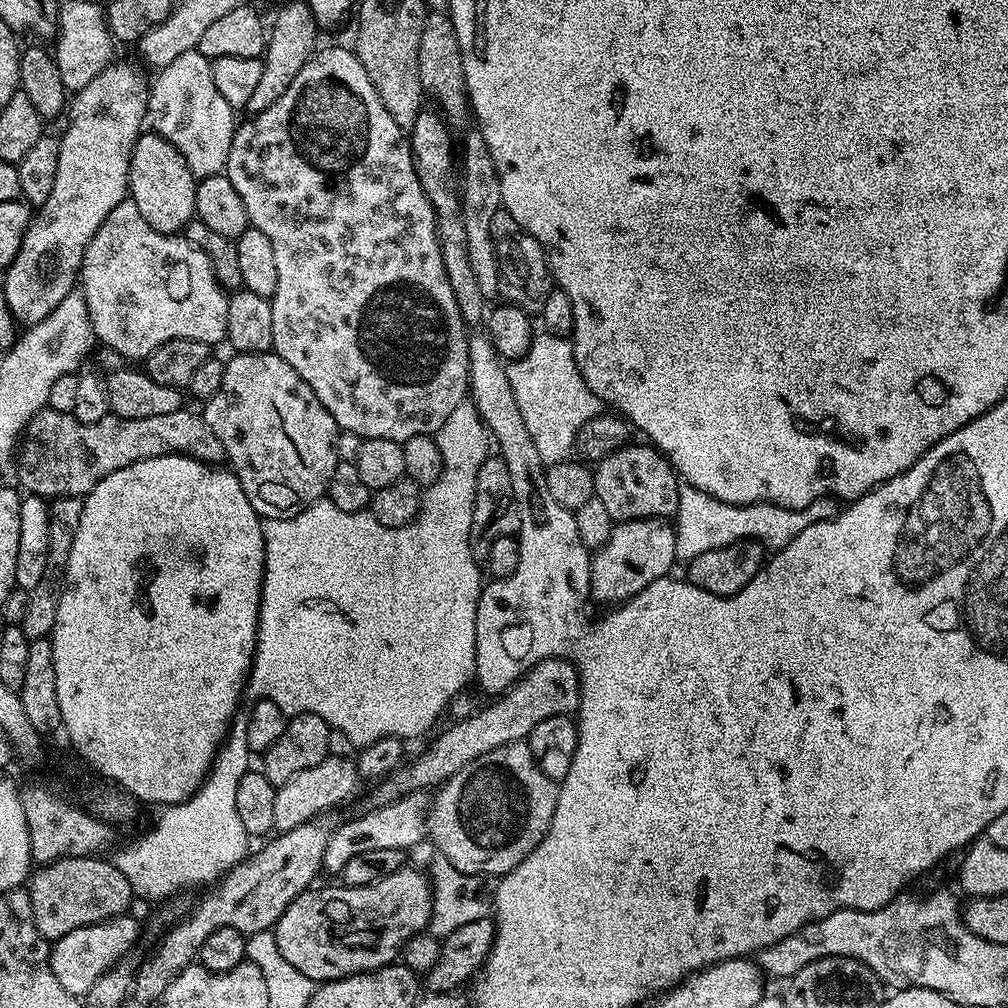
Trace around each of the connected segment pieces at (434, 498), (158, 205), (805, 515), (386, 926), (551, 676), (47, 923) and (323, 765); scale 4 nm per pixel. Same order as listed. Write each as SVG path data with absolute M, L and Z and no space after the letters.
M465 402L454 406L454 410L450 413L450 418L446 418L446 422L442 422L442 426L434 433L434 438L438 442L438 450L442 450L442 474L433 484L427 485L422 492L422 511L419 516L410 524L403 524L401 528L391 528L390 526L382 526L382 522L378 522L367 511L347 512L346 510L338 510L338 506L334 506L334 502L330 502L327 498L315 500L309 508L303 508L298 514L287 516L281 520L264 520L264 588L260 592L260 621L258 622L258 630L256 631L256 653L252 655L252 668L248 672L248 683L246 685L249 693L253 692L253 697L263 698L274 702L274 706L278 706L278 710L282 710L284 715L291 718L293 716L301 716L302 714L318 714L318 718L322 718L327 722L329 729L333 733L341 732L350 743L355 746L363 746L370 742L378 742L378 738L386 738L387 736L399 736L405 741L411 742L415 736L420 736L423 732L428 732L436 724L436 719L444 712L444 707L463 690L469 683L473 683L476 674L476 611L478 610L478 602L480 601L480 589L482 580L480 581L480 572L482 576L482 568L478 565L477 557L472 555L472 547L468 539L470 538L470 526L472 525L472 511L474 510L474 502L476 501L476 479L478 478L478 470L482 466L482 462L487 460L490 455L490 433L484 426L484 420L478 414L478 410L470 402Z
M148 130L136 140L130 158L128 191L142 218L146 218L156 232L176 234L191 223L196 215L194 194L197 183L198 177L192 173L190 166L186 166L186 158L182 158L182 154L178 154L166 138Z
M681 483L678 510L674 517L676 559L687 562L698 558L698 554L706 554L706 550L718 550L722 546L736 544L739 540L756 540L765 549L779 550L794 542L794 538L798 538L806 526L814 526L814 522L834 520L841 511L841 505L832 498L815 500L810 502L810 506L801 508L787 508L777 504L727 504L699 492L694 486Z
M411 866L402 867L394 874L390 874L390 878L382 878L370 886L362 886L361 888L350 888L347 886L339 887L340 888L317 887L315 890L303 892L301 896L294 898L294 902L290 902L290 906L286 906L282 918L278 918L278 922L274 929L278 950L282 954L282 958L286 958L286 962L290 962L290 966L294 966L294 970L302 970L302 974L306 974L306 978L310 978L314 982L337 980L338 978L346 978L347 976L353 976L354 974L373 972L379 968L384 968L386 965L393 963L393 961L403 953L404 943L407 940L412 936L421 935L421 933L427 929L428 920L432 917L432 885L429 877L425 875L425 873L423 876L422 873L415 872Z
M543 657L535 664L514 688L509 687L503 694L497 695L493 704L450 725L417 760L409 759L391 776L379 781L375 785L375 803L389 804L424 788L435 790L451 776L458 774L462 766L474 762L474 758L490 754L490 750L498 750L498 746L525 741L530 730L543 719L575 713L580 707L580 676L576 665L564 657Z
M67 856L37 867L31 873L26 891L30 894L36 929L49 942L70 934L75 928L125 915L134 901L130 882L122 871L111 859L100 856Z
M329 754L318 766L310 766L310 770L302 770L294 774L290 782L279 785L274 794L274 829L277 833L294 830L294 826L302 826L306 822L323 817L331 808L339 806L343 800L352 796L358 785L355 759Z

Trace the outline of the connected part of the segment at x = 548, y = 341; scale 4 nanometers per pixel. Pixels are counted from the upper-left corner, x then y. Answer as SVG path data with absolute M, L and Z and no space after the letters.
M533 335L530 350L522 359L511 361L507 369L510 390L514 392L514 402L518 402L522 422L526 422L526 430L530 430L530 438L534 438L534 447L538 449L538 454L542 454L542 462L545 466L551 466L573 455L582 426L601 415L602 402L590 390L590 386L586 386L576 365L571 343L562 336L543 335Z

